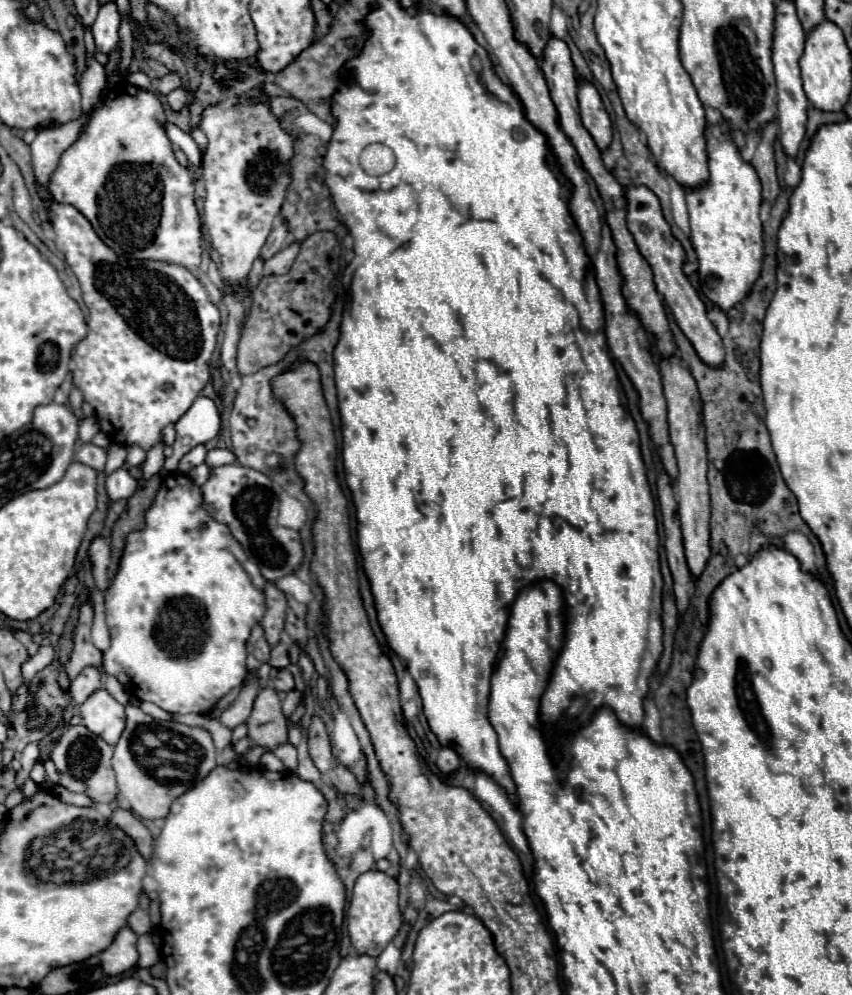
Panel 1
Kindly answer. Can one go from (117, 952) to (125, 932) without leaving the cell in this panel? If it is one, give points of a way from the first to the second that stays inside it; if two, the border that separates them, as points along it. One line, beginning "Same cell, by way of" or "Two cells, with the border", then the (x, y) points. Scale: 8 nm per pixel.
Same cell, by way of (122, 943)

